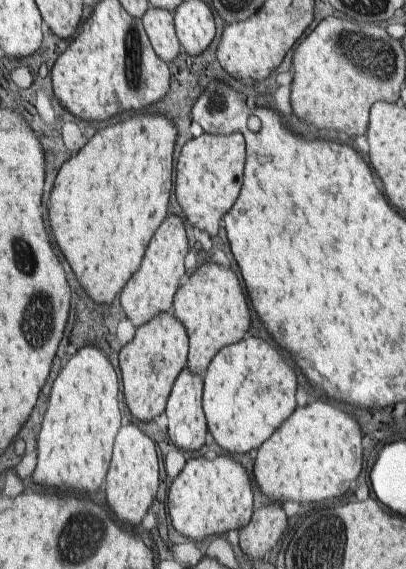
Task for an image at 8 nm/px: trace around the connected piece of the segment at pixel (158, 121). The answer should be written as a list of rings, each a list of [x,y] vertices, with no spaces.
[[[138,112],[129,119],[121,119],[119,123],[99,129],[75,157],[63,163],[55,177],[49,199],[49,225],[53,229],[53,237],[73,267],[87,297],[99,305],[111,305],[121,287],[127,286],[129,279],[140,270],[147,243],[165,219],[169,191],[173,187],[175,139],[177,129],[165,115]]]

